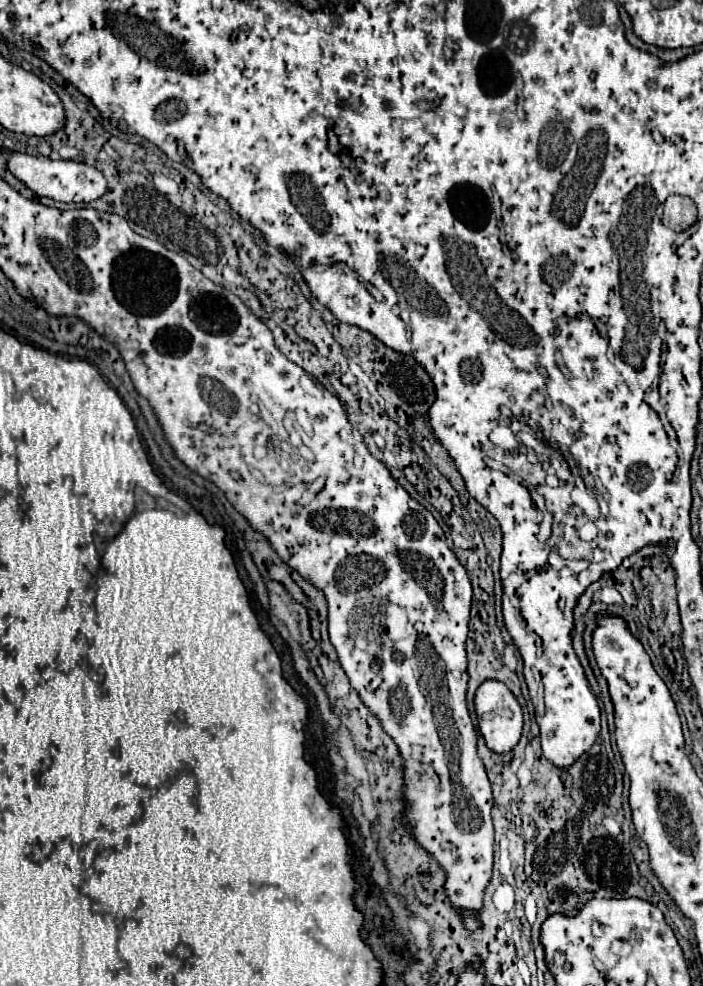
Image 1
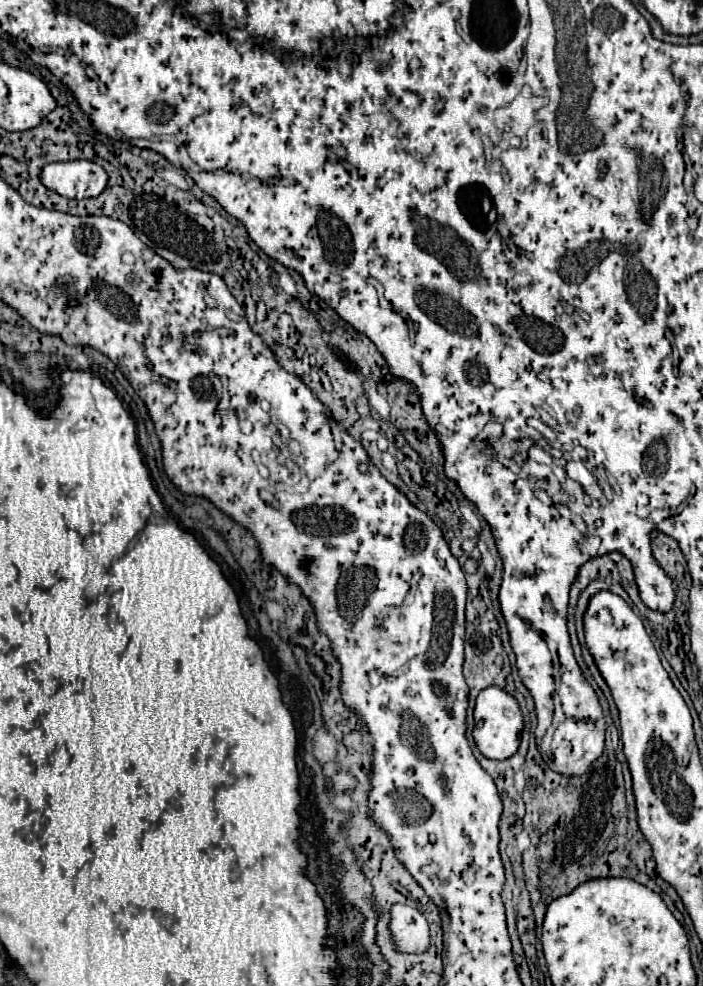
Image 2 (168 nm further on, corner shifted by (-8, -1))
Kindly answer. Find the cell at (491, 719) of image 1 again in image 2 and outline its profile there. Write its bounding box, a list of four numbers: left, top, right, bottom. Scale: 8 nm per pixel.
[473,686,523,760]

